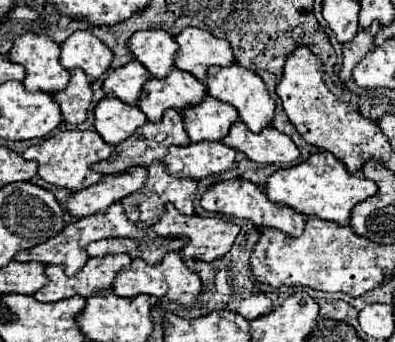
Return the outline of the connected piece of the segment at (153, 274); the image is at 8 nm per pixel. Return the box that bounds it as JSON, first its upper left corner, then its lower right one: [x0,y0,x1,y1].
[113,253,201,309]

